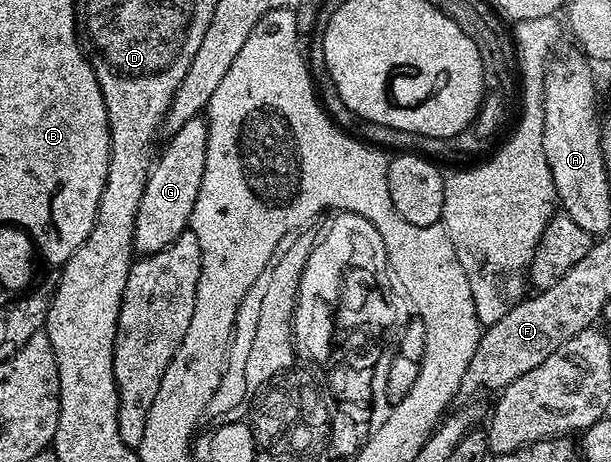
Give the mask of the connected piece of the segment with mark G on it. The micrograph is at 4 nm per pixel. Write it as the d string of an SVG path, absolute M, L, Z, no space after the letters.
M199 117L184 121L178 132L165 140L166 148L163 151L161 148L151 166L144 185L144 197L140 197L140 209L136 211L134 249L139 256L151 255L172 245L180 233L188 230L192 205L196 205L196 193L200 193L200 185L204 181L209 132L206 119Z

